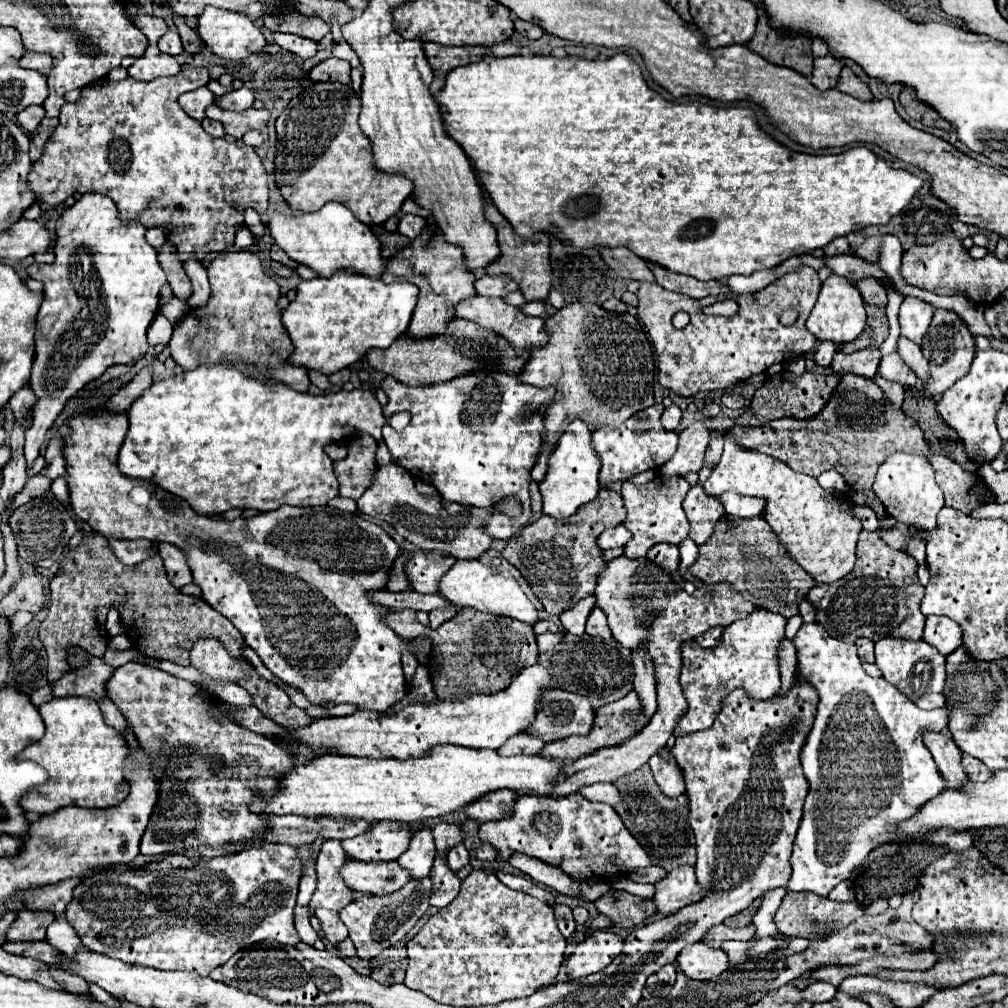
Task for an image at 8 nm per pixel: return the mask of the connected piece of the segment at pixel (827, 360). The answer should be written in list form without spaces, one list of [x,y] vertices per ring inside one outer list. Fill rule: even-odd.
[[[821,341],[817,351],[815,351],[817,365],[831,365],[835,353],[837,353],[837,345],[833,341]]]

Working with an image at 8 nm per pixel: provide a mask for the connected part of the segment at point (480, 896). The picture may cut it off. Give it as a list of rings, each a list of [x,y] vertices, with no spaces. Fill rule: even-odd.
[[[471,871],[471,875],[463,879],[459,895],[447,907],[431,915],[421,931],[407,941],[409,965],[403,983],[437,1003],[453,1007],[479,1007],[523,999],[557,981],[565,959],[565,947],[567,939],[557,929],[551,905],[527,893],[509,889],[495,877],[495,873]]]

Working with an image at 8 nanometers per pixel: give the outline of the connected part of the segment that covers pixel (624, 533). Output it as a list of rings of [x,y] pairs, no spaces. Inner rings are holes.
[[[619,525],[619,527],[613,527],[613,529],[605,529],[599,539],[597,539],[597,545],[601,545],[601,549],[615,549],[615,547],[625,547],[625,543],[631,539],[631,533]]]

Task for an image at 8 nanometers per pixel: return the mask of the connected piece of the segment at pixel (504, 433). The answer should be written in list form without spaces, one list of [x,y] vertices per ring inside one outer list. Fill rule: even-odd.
[[[477,369],[473,373],[465,373],[451,381],[439,385],[417,385],[409,387],[393,377],[385,377],[381,389],[387,393],[389,403],[383,409],[383,415],[389,419],[393,413],[409,411],[411,423],[403,431],[395,431],[391,425],[383,427],[383,441],[391,453],[391,461],[405,467],[415,479],[431,483],[447,501],[475,505],[475,507],[491,507],[503,497],[517,497],[523,505],[523,513],[517,519],[509,517],[489,517],[487,533],[495,539],[509,539],[531,517],[531,469],[537,461],[537,455],[543,445],[543,409],[553,403],[555,387],[533,387],[519,379],[519,373],[503,373]]]

